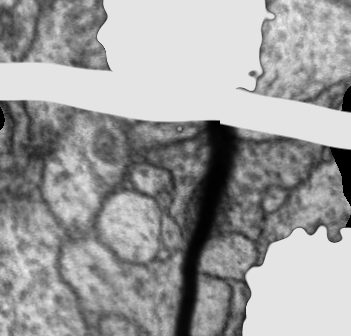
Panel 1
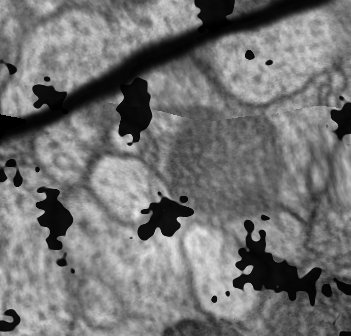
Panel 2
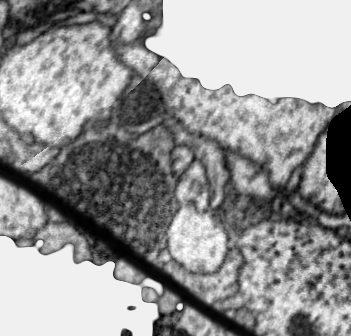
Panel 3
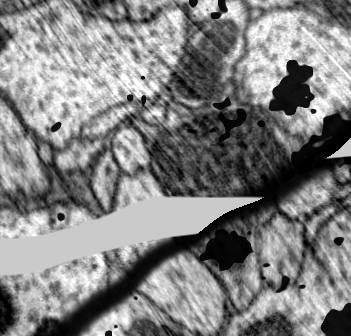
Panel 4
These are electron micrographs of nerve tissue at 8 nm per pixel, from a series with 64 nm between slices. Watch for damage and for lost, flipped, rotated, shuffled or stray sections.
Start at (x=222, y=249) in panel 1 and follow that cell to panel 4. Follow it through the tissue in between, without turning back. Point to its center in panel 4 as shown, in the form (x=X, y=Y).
(x=281, y=250)

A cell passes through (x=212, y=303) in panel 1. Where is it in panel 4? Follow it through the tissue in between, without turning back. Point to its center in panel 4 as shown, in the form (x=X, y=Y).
(x=164, y=271)

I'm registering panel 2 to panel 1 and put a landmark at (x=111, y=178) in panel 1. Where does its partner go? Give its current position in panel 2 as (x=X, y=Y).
(x=94, y=143)

